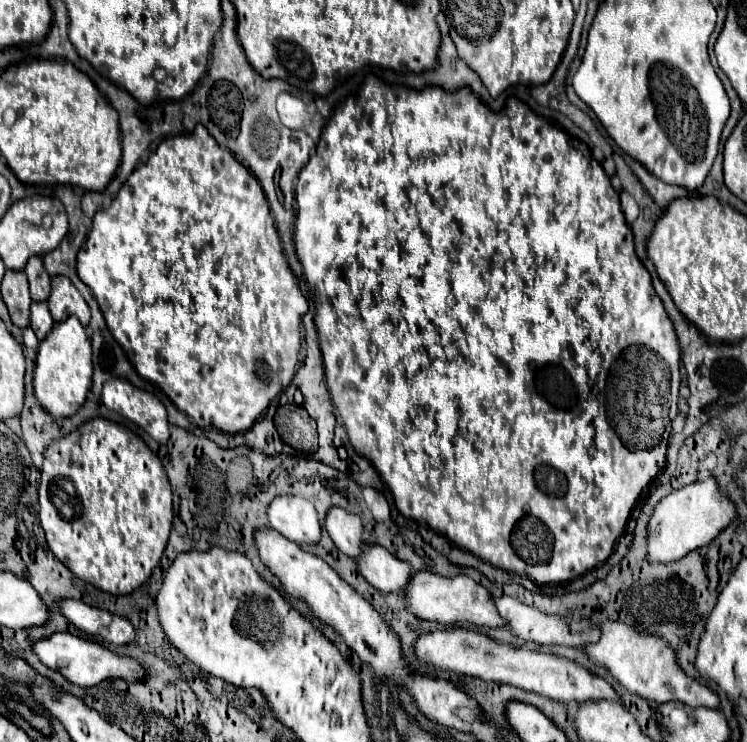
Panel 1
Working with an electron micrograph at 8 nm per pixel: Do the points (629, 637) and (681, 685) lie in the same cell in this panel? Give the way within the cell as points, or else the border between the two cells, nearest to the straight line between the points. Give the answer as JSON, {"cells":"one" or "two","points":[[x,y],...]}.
{"cells":"one","points":[[655,661]]}

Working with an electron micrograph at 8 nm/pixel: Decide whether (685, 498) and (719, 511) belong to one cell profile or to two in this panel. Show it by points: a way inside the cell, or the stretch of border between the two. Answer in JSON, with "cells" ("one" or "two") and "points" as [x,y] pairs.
{"cells":"one","points":[[695,510]]}

